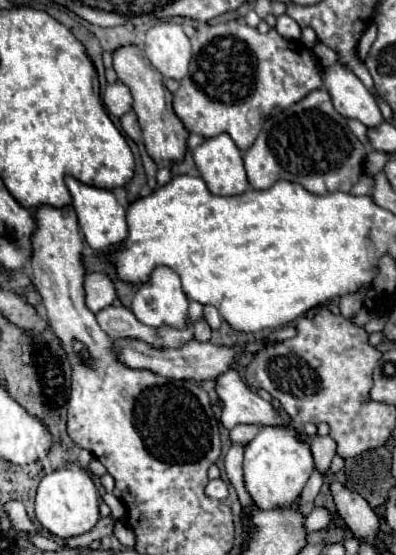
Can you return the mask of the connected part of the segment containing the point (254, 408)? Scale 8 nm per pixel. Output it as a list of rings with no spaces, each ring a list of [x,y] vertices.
[[[229,369],[217,379],[217,393],[223,401],[221,423],[225,429],[233,429],[241,423],[257,427],[289,425],[289,421],[283,419],[269,401],[263,401],[245,381],[241,381],[235,369]]]

